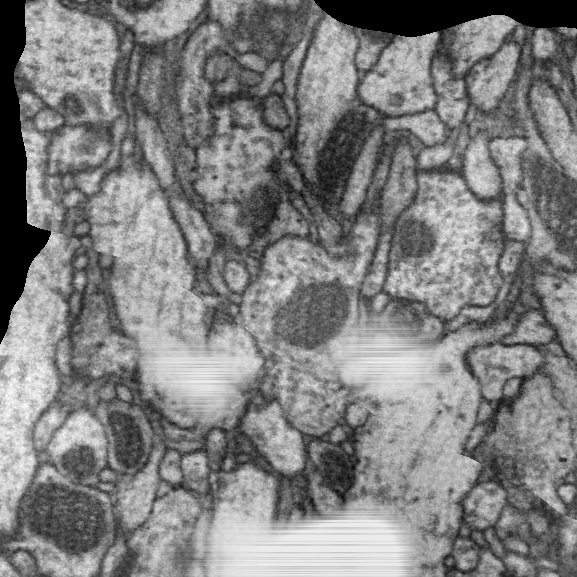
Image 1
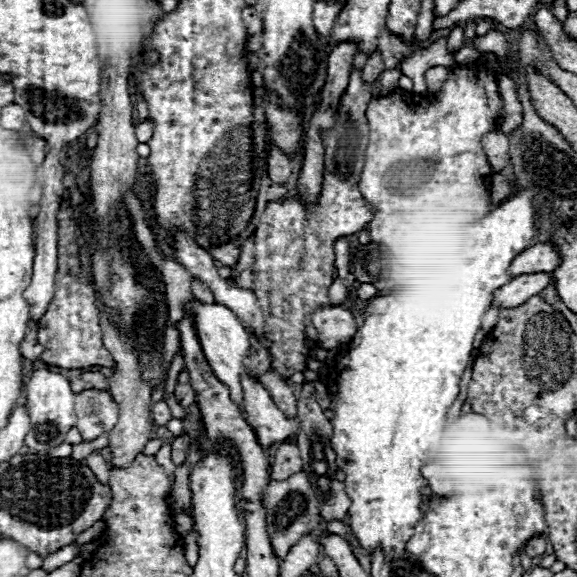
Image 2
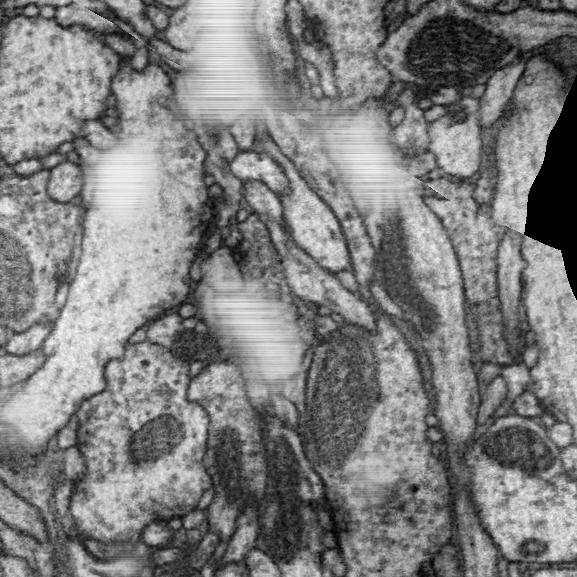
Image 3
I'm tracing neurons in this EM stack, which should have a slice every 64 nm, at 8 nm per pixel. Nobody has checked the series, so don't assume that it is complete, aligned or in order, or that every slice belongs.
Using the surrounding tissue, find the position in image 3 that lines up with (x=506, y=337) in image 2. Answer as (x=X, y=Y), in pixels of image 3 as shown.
(x=44, y=281)

